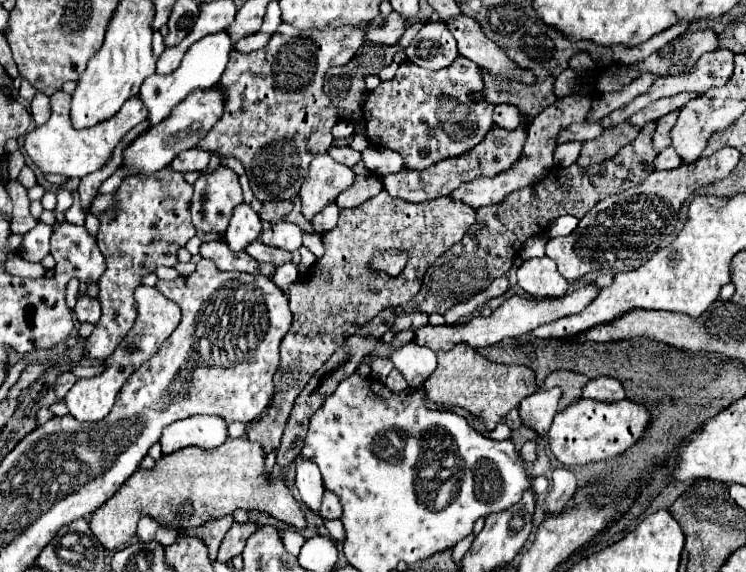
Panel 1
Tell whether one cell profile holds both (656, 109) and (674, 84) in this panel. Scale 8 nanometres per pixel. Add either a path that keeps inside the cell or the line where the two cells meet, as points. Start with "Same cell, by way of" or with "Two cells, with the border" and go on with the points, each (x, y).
Two cells, with the border (626, 122), (633, 114), (642, 110), (651, 102), (659, 100), (659, 98), (676, 96), (683, 92), (698, 95)

